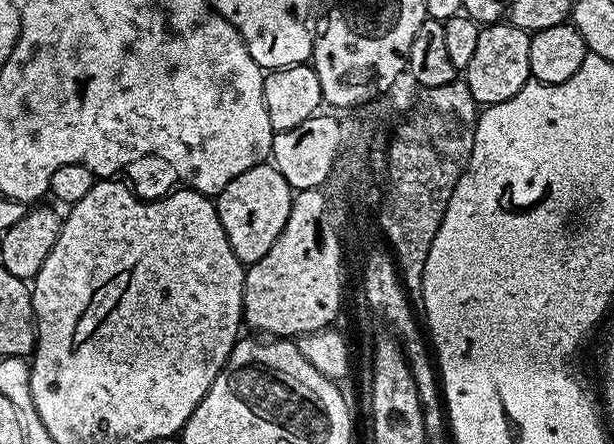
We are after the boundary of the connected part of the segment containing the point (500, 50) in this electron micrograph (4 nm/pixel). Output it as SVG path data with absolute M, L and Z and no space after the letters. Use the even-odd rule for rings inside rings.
M498 21L482 26L475 54L471 57L471 65L463 73L463 82L471 89L471 97L479 105L502 103L523 85L530 82L531 76L531 35L508 21Z

